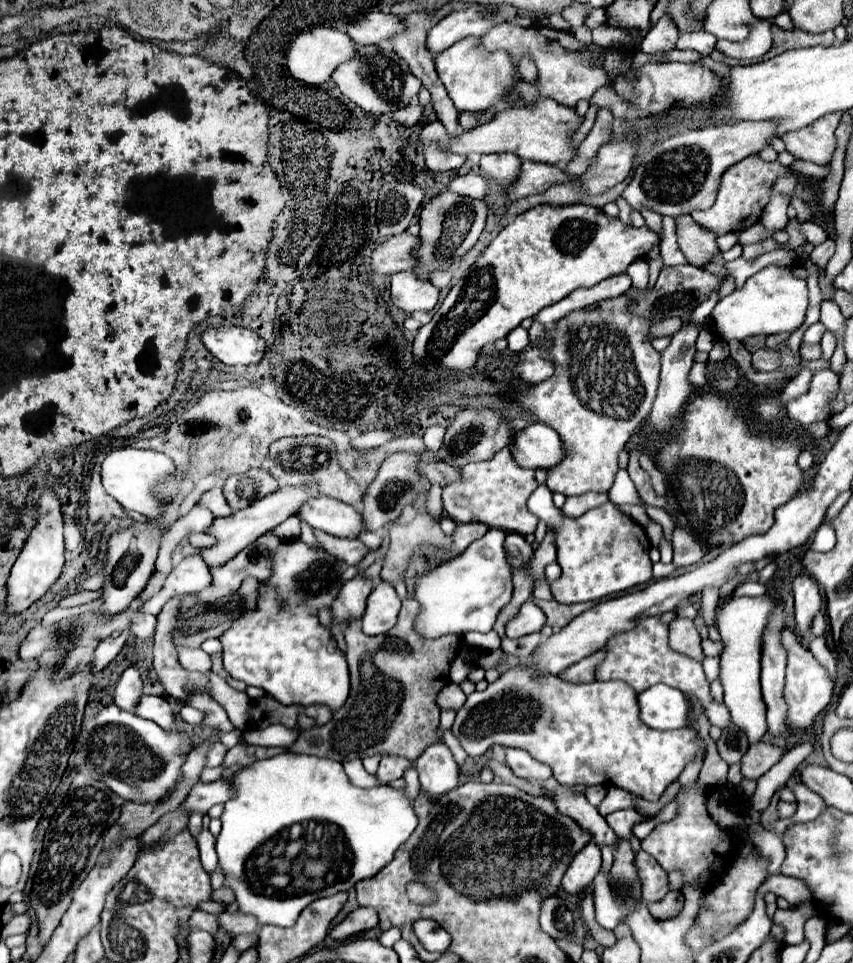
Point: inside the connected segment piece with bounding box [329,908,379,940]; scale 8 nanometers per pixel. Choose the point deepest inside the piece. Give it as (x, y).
(362, 919)

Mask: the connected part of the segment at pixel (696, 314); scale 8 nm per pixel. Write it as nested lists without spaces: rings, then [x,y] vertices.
[[[713,292],[713,296],[709,296],[709,300],[703,302],[703,306],[697,306],[697,308],[691,312],[689,322],[691,322],[691,324],[701,324],[705,318],[709,318],[709,314],[711,314],[711,310],[713,310],[715,304],[717,304],[717,292]]]

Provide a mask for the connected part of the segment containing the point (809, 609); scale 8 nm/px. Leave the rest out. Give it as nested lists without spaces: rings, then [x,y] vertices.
[[[799,574],[793,580],[793,596],[795,596],[795,622],[797,632],[803,636],[809,632],[813,616],[821,608],[821,594],[817,582],[809,574]]]

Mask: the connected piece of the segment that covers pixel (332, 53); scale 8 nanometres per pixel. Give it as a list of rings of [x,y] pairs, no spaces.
[[[317,26],[311,28],[307,32],[297,34],[297,38],[287,46],[285,52],[285,68],[289,70],[289,74],[295,80],[301,80],[305,84],[323,84],[331,78],[331,72],[343,62],[349,60],[351,56],[355,56],[355,46],[349,40],[347,34],[333,30],[333,28],[325,28],[325,26]]]

